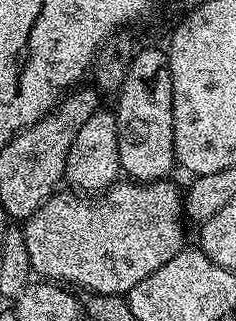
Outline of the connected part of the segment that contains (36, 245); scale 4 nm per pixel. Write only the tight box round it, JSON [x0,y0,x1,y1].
[21,180,185,296]

